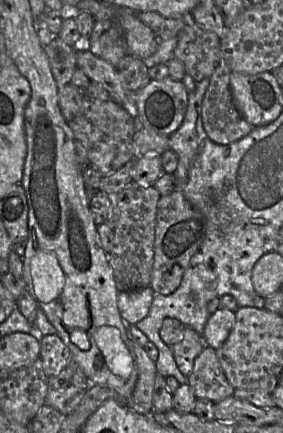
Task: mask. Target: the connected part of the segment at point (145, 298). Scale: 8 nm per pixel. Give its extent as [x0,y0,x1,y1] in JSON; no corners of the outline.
[117,286,153,325]

